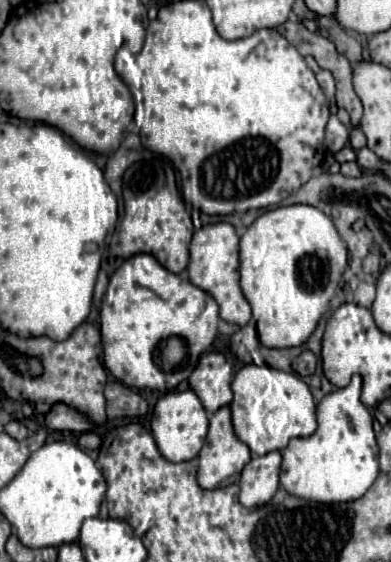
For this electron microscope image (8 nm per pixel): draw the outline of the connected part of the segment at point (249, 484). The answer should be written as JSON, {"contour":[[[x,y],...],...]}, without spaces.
{"contour":[[[271,451],[263,457],[253,457],[239,481],[239,501],[243,507],[259,507],[267,505],[279,489],[279,467],[281,467],[281,453]]]}

